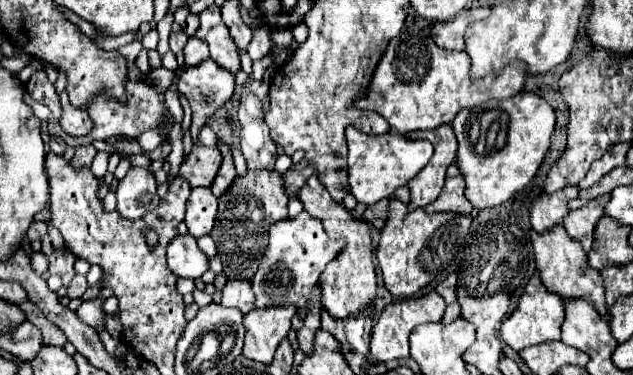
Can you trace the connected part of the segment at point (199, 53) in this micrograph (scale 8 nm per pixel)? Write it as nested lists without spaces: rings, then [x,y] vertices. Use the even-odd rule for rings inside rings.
[[[190,38],[190,42],[184,48],[184,60],[186,60],[186,66],[198,66],[204,60],[208,60],[206,42],[202,42],[198,38]]]

